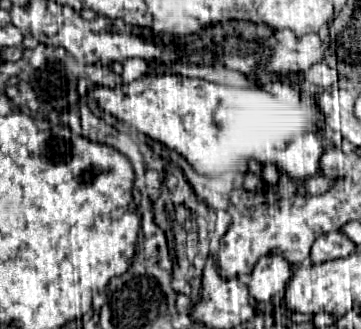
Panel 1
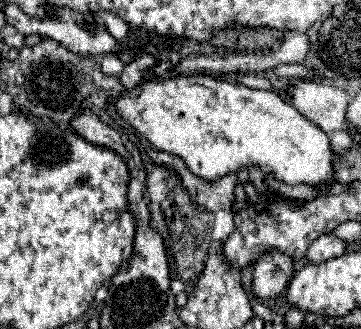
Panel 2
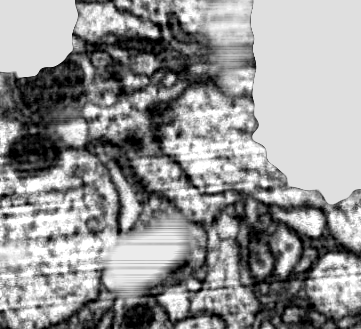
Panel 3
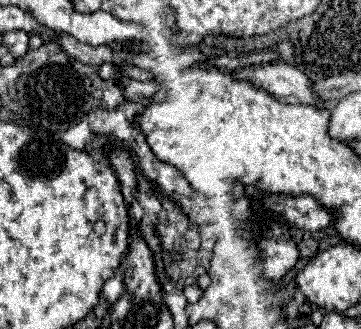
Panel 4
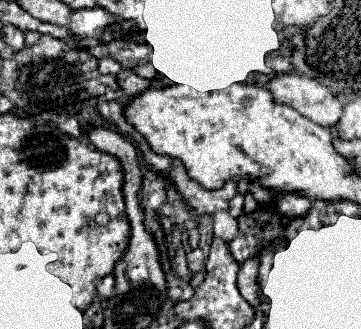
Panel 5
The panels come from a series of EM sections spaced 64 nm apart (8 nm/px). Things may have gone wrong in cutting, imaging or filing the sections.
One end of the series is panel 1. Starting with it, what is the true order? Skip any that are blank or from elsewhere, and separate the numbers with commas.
1, 2, 5, 4, 3

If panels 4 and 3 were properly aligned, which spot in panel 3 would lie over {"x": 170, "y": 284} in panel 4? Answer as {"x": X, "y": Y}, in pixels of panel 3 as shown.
{"x": 167, "y": 277}

